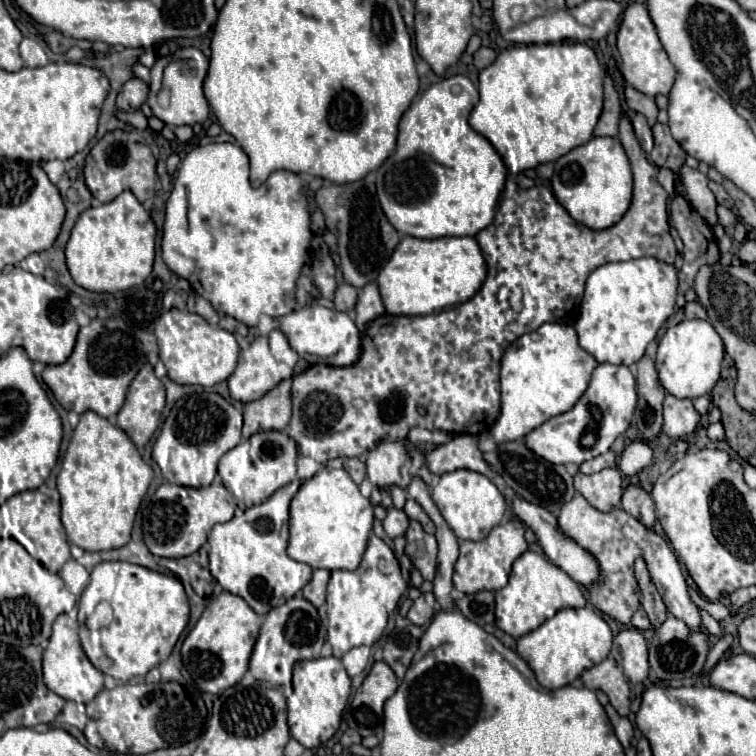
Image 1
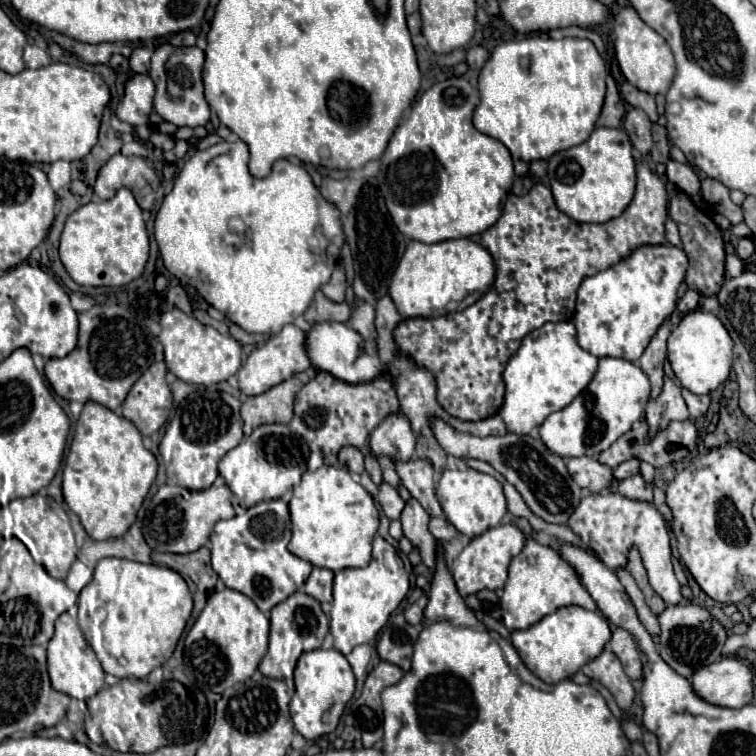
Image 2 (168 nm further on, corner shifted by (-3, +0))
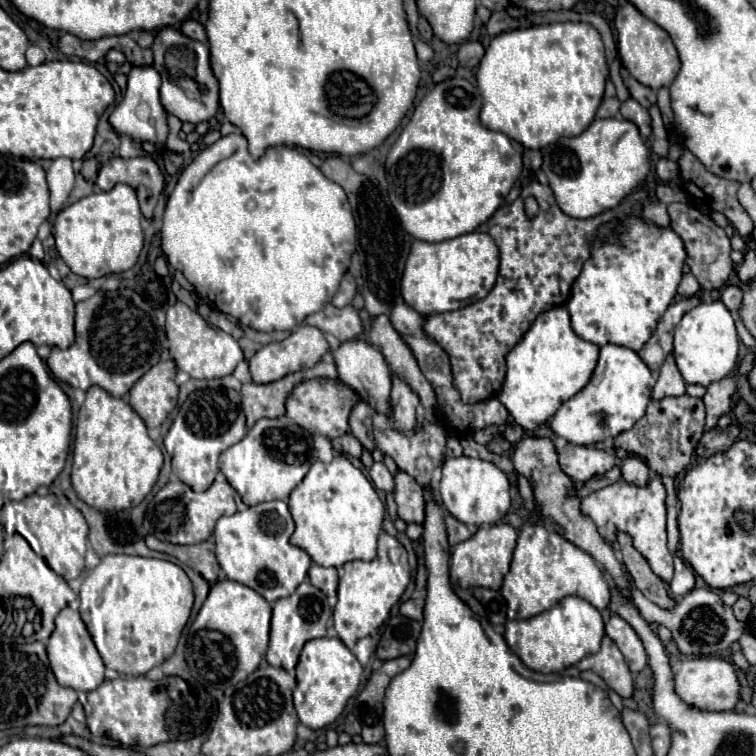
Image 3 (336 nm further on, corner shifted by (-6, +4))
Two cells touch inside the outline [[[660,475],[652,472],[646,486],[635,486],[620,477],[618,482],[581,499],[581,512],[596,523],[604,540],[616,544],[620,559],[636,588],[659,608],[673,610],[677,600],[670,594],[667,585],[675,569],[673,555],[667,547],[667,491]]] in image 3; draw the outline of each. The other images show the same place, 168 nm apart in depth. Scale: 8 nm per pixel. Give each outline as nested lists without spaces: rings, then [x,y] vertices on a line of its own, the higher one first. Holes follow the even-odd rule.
[[[652,472],[646,486],[635,486],[620,477],[618,482],[604,486],[581,499],[581,512],[596,523],[600,535],[608,543],[614,543],[618,531],[626,532],[632,537],[634,548],[646,558],[655,574],[668,585],[675,569],[673,555],[667,547],[667,491],[660,475]]]
[[[618,531],[614,544],[636,588],[659,608],[673,610],[677,604],[676,598],[670,594],[665,581],[655,574],[646,558],[634,548],[632,537],[626,532]]]

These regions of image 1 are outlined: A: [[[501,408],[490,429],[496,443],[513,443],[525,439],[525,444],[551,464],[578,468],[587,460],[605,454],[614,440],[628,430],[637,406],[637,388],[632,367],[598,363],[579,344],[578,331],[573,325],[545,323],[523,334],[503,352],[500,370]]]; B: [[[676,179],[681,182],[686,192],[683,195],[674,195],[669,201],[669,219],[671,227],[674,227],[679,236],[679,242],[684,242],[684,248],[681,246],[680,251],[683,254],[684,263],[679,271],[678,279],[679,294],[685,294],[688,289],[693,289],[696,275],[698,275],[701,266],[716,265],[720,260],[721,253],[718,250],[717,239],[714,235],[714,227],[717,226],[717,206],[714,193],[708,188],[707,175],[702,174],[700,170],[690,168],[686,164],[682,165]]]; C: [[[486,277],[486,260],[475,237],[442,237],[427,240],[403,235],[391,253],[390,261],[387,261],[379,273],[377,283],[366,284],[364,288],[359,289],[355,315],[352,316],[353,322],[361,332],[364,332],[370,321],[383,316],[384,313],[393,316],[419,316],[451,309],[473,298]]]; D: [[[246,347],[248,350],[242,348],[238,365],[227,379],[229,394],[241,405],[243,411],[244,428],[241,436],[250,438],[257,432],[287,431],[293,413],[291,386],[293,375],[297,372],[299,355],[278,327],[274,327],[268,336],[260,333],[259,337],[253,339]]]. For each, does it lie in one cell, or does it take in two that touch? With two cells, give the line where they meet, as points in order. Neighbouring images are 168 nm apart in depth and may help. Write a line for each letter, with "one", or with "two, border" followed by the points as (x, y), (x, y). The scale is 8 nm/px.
A: two, border (598, 363), (591, 372), (587, 387), (573, 405), (566, 411), (546, 419), (525, 438)
B: two, border (686, 196), (691, 207), (713, 227)
C: two, border (377, 283), (381, 298), (385, 312)
D: two, border (292, 377), (277, 383), (260, 398), (240, 404)

